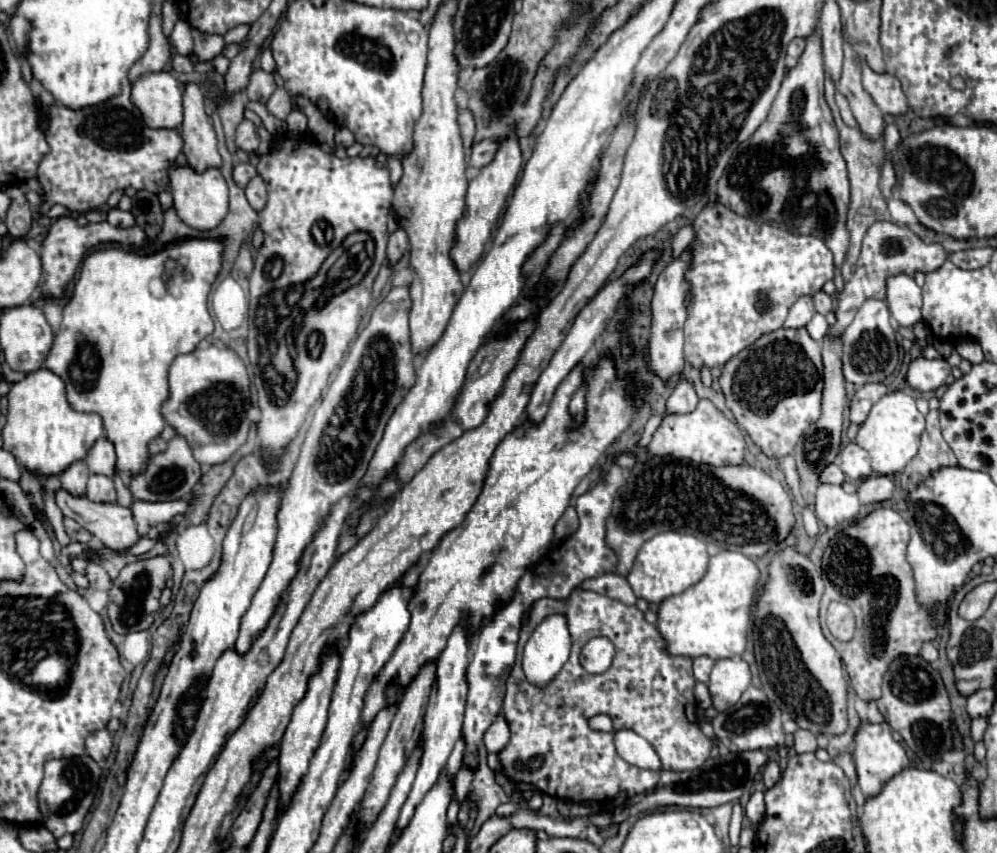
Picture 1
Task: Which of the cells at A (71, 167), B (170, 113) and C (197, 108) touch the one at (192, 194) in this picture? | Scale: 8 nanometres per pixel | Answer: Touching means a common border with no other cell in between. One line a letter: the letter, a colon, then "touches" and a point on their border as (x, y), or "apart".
A: touches (167, 174)
B: apart
C: touches (203, 169)

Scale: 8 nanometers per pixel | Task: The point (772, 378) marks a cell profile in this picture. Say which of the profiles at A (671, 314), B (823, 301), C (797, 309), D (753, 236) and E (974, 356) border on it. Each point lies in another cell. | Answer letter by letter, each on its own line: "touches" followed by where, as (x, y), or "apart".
A: apart
B: apart
C: touches (794, 328)
D: touches (749, 346)
E: apart

